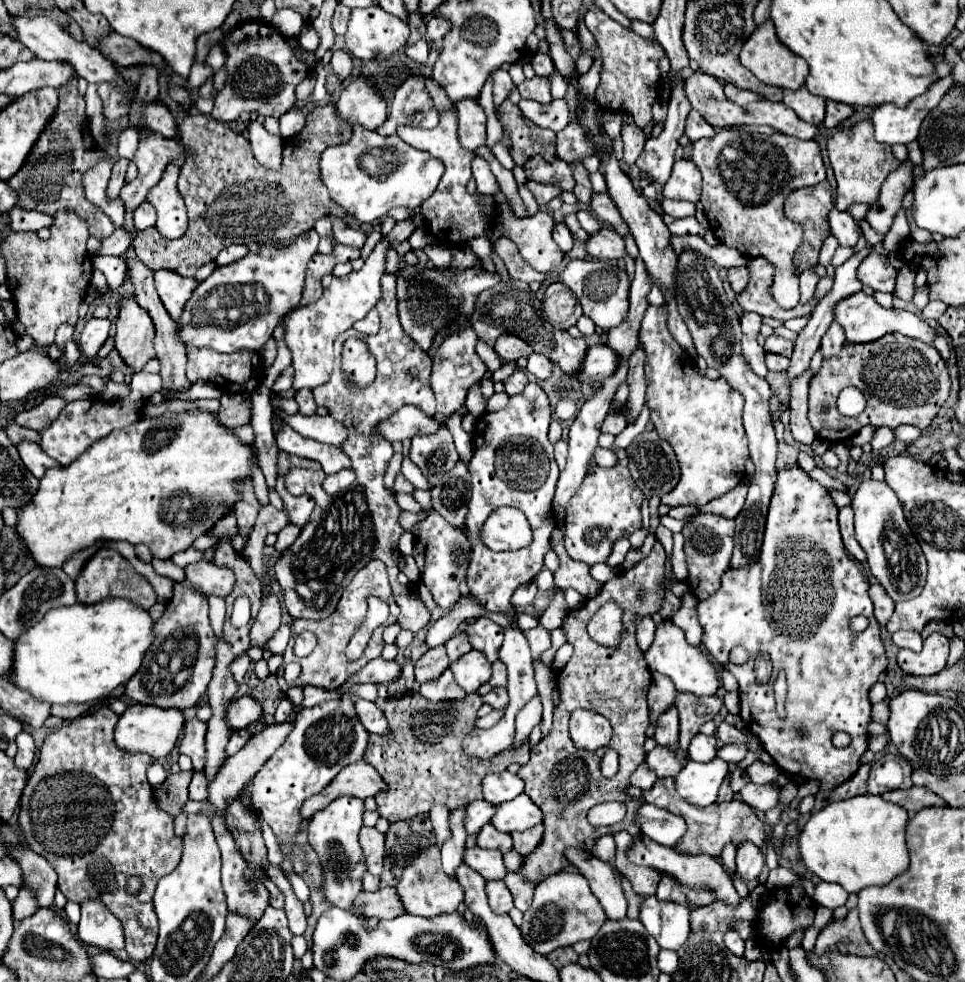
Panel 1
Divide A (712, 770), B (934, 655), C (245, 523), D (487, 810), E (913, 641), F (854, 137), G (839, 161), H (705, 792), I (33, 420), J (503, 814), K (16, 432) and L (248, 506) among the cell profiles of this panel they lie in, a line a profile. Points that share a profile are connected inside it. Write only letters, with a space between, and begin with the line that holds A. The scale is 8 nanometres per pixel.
A H
B
C L
D
E
F G
I
J
K

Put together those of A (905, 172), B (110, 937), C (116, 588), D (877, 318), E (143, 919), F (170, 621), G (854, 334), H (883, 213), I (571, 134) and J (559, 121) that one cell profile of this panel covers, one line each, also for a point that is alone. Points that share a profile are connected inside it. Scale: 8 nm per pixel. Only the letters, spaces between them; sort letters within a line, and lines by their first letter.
A H
B
C
D G
E
F
I
J

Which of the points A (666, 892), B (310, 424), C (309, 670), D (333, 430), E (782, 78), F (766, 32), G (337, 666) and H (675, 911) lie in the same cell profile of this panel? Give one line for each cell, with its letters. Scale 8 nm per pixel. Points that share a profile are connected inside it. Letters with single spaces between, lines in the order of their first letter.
A
B D
C G
E F
H

